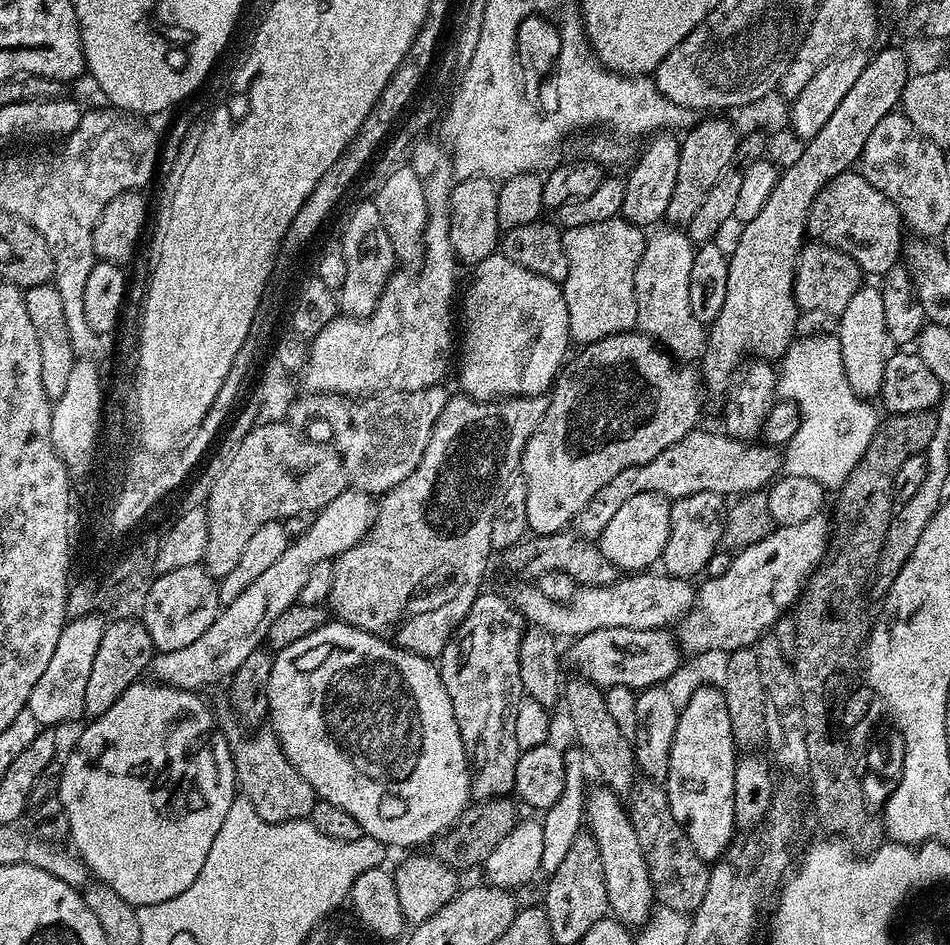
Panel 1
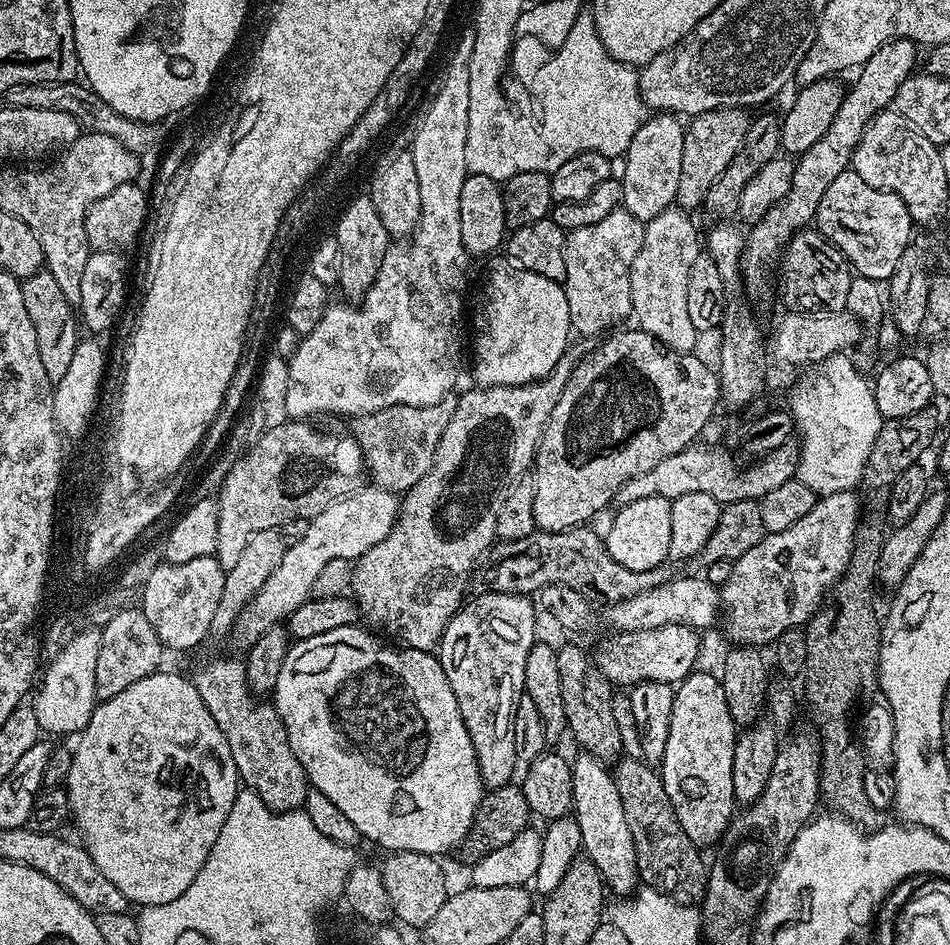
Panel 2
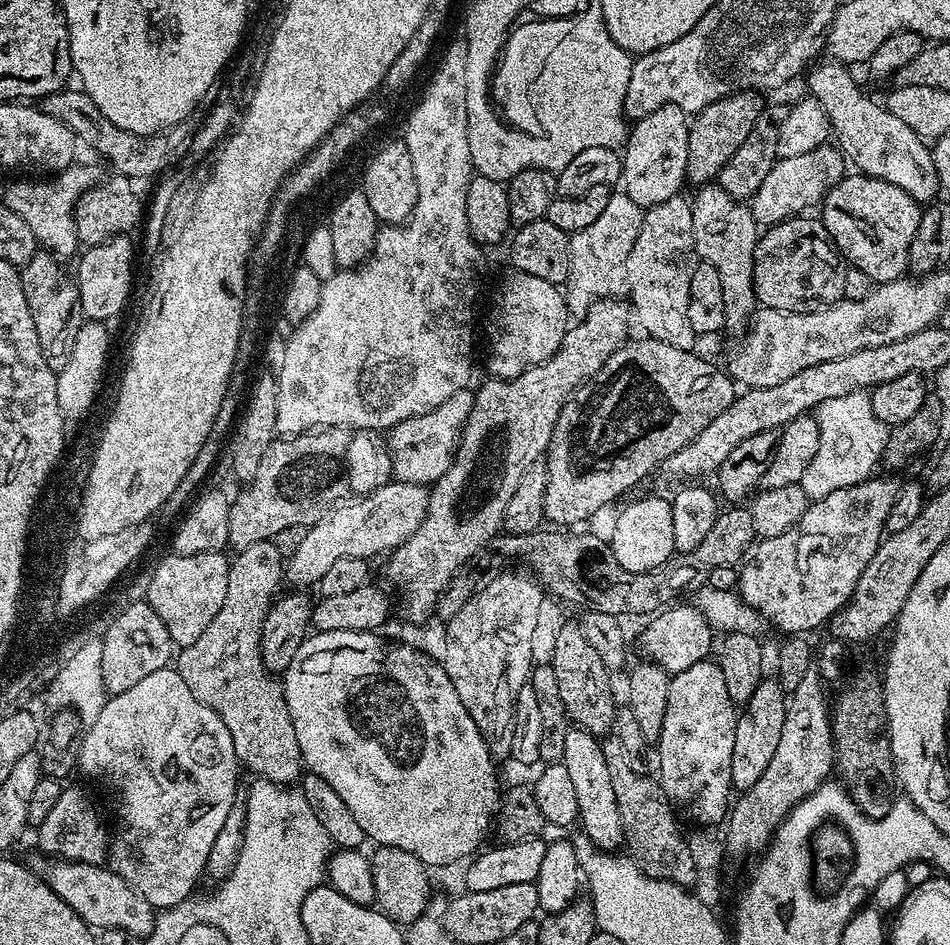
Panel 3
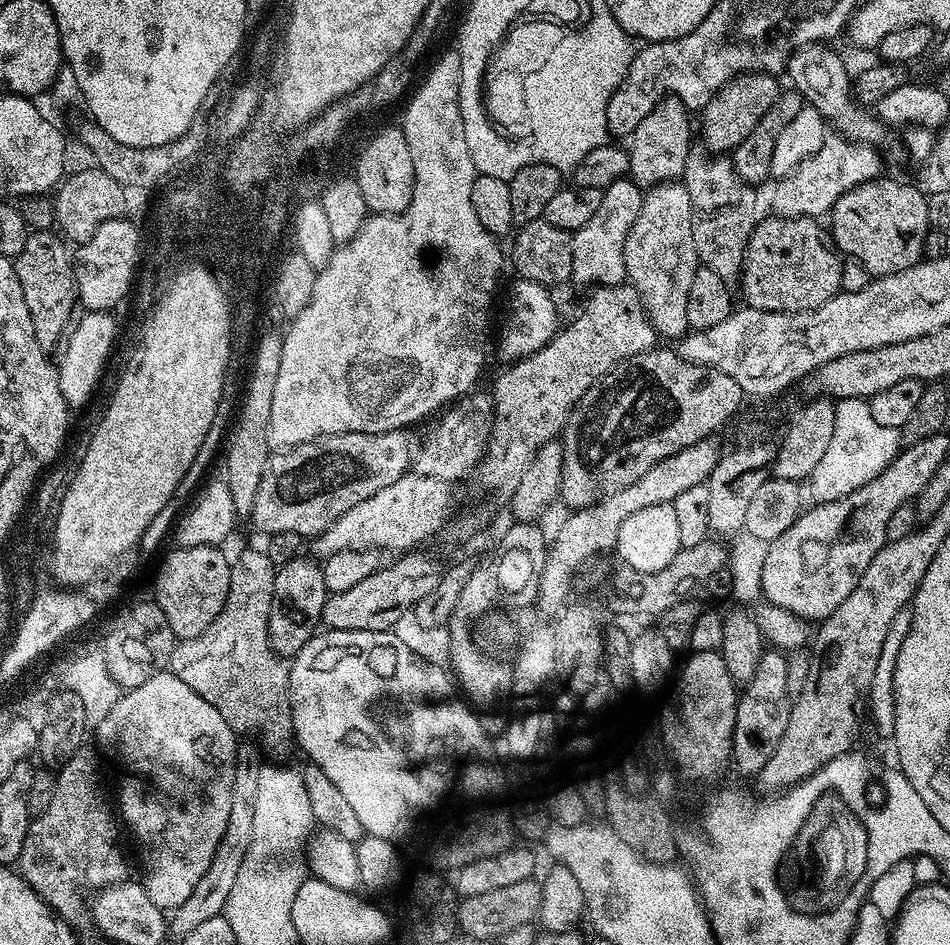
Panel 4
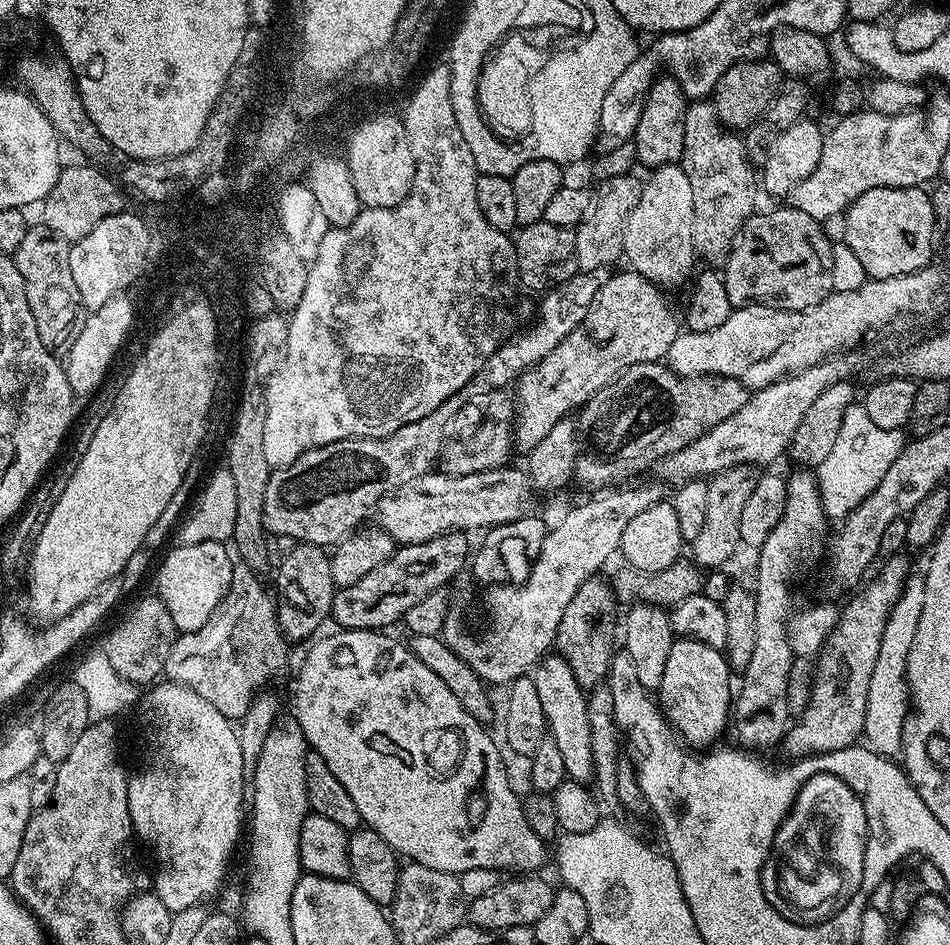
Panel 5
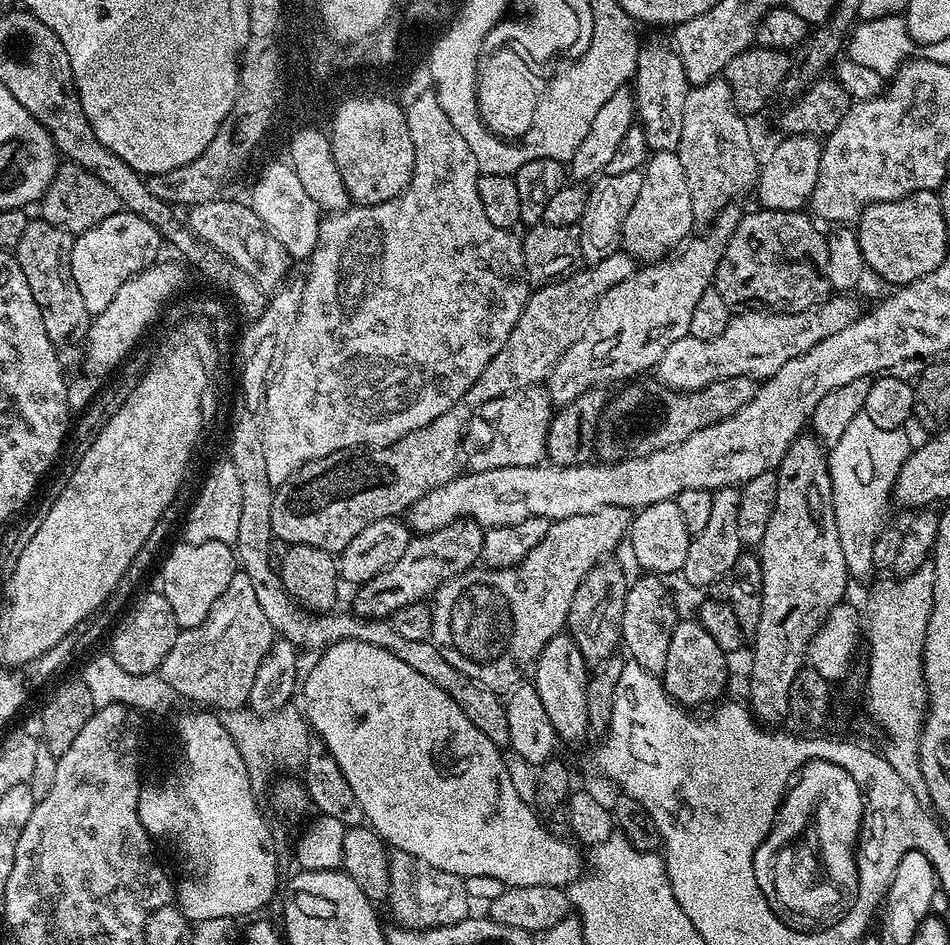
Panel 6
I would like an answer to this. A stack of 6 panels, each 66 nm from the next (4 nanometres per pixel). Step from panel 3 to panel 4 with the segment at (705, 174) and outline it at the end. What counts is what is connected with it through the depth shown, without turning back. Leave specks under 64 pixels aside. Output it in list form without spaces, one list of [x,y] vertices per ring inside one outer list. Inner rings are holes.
[[[744,72],[735,76],[726,86],[722,86],[710,98],[710,102],[702,110],[704,116],[698,120],[698,132],[704,135],[703,147],[712,154],[728,154],[733,148],[758,126],[762,114],[774,106],[774,102],[780,97],[782,85],[777,77],[770,72]]]

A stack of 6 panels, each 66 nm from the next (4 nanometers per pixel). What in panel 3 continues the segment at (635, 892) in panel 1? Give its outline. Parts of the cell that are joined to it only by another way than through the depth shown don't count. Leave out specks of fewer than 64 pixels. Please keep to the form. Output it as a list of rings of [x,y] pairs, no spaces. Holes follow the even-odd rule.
[[[572,726],[566,734],[563,759],[570,783],[578,797],[579,827],[584,827],[588,844],[601,850],[616,850],[625,843],[622,814],[618,812],[618,797],[614,794],[614,782],[610,782],[610,766],[606,766],[606,754],[602,754],[602,743],[593,733]]]

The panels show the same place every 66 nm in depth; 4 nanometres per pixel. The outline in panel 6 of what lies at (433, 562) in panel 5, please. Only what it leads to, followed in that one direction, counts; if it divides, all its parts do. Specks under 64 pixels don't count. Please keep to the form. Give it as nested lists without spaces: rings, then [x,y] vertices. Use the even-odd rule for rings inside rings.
[[[455,520],[450,526],[442,526],[442,530],[413,535],[406,546],[406,554],[402,554],[394,566],[355,589],[351,611],[366,620],[382,620],[391,618],[408,604],[427,601],[447,580],[468,571],[480,560],[484,534],[485,529],[473,520]]]

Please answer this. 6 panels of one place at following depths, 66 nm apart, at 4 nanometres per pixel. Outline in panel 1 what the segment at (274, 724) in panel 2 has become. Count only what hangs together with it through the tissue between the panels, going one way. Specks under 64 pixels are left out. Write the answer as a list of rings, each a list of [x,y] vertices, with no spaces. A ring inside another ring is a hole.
[[[231,711],[219,713],[224,737],[228,739],[228,749],[232,751],[232,760],[236,763],[236,782],[239,791],[258,810],[266,822],[281,824],[291,820],[307,820],[311,817],[318,799],[315,790],[290,766],[286,754],[280,749],[280,743],[271,727],[260,726],[255,730],[246,730],[245,725]]]

